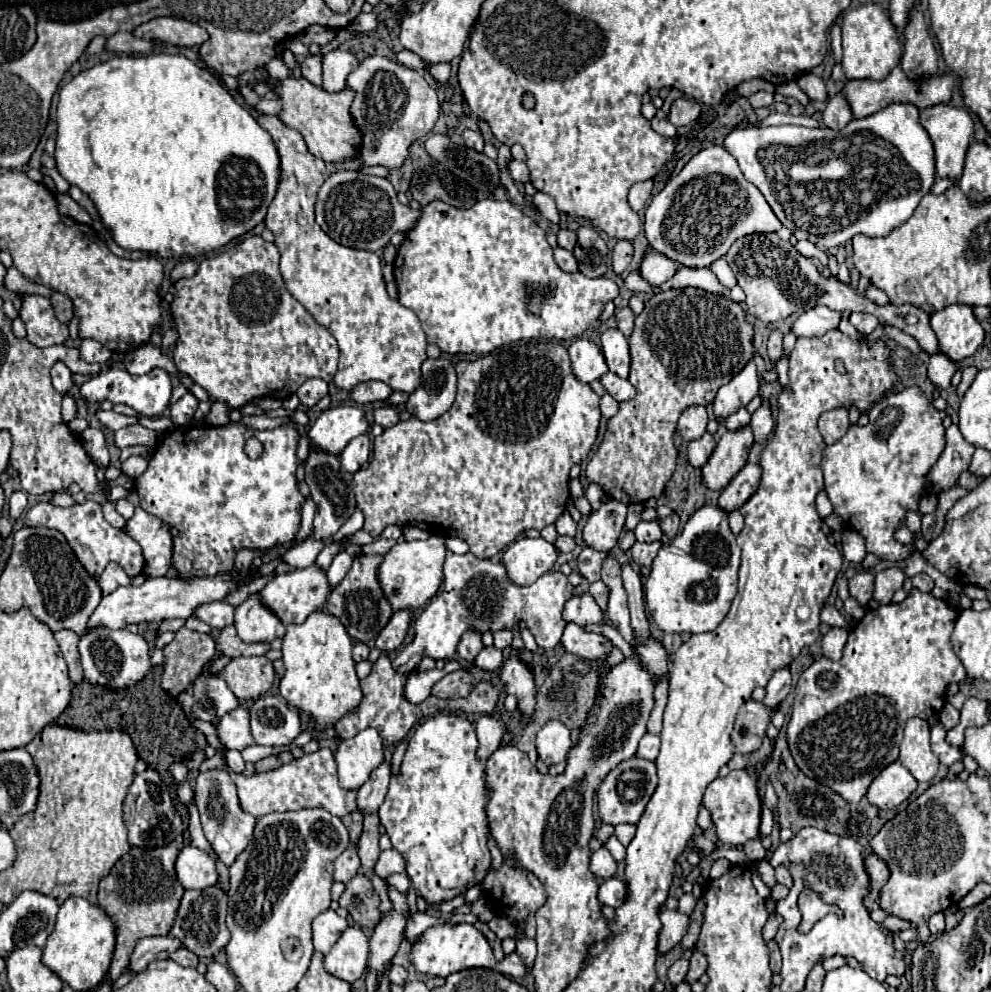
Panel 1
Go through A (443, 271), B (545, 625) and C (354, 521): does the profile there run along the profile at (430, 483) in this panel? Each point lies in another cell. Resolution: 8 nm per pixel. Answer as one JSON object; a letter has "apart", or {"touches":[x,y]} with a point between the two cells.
{"A":{"touches":[519,341]},"B":{"touches":[481,558]},"C":{"touches":[362,514]}}

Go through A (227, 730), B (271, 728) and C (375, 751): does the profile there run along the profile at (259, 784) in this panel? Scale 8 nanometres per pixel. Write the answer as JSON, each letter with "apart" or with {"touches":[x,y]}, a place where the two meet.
{"A":"apart","B":"apart","C":{"touches":[337,776]}}

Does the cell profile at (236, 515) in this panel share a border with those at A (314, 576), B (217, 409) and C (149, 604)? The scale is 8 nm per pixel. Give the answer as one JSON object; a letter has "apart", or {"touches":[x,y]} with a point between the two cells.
{"A":"apart","B":{"touches":[217,426]},"C":{"touches":[201,577]}}

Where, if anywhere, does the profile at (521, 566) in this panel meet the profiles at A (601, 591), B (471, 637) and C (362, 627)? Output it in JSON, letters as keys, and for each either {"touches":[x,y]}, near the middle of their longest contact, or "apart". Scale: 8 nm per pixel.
{"A":"apart","B":"apart","C":"apart"}

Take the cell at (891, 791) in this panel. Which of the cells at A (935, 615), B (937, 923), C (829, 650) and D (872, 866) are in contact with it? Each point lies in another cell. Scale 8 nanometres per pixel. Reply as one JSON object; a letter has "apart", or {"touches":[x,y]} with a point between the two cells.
{"A":{"touches":[878,774]},"B":"apart","C":"apart","D":"apart"}

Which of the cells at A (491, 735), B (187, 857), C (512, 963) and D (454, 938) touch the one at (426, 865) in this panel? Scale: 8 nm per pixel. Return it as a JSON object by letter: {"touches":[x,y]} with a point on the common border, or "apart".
{"A":{"touches":[478,744]},"B":"apart","C":"apart","D":"apart"}

